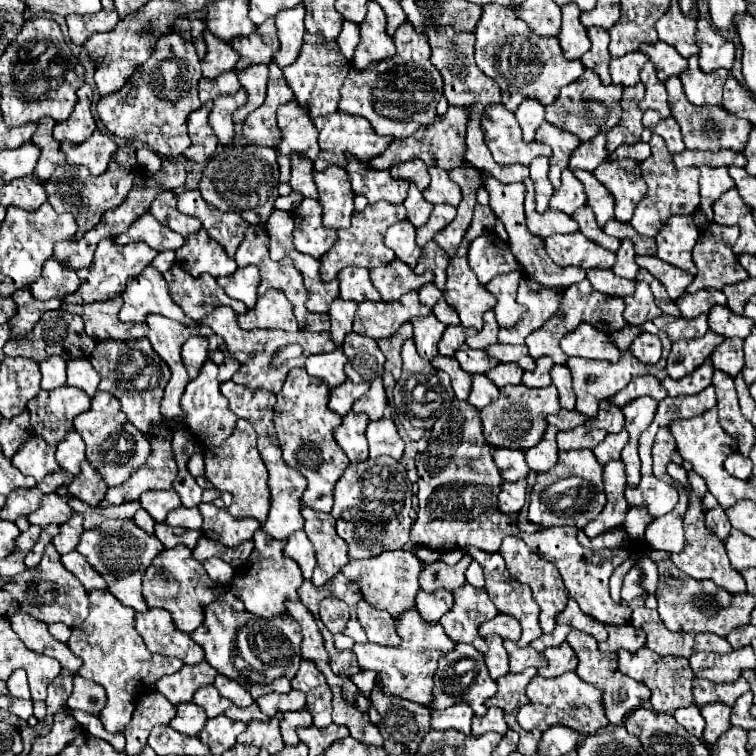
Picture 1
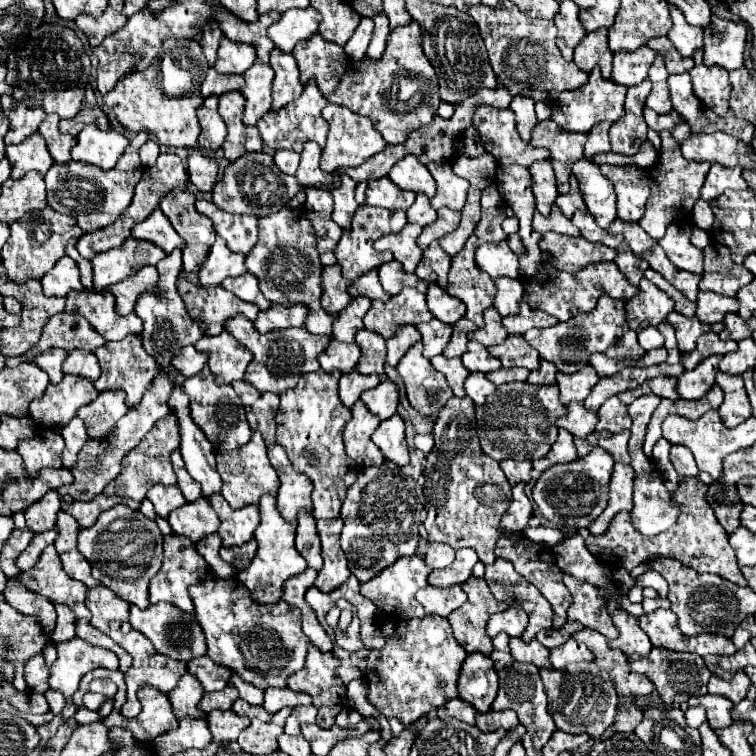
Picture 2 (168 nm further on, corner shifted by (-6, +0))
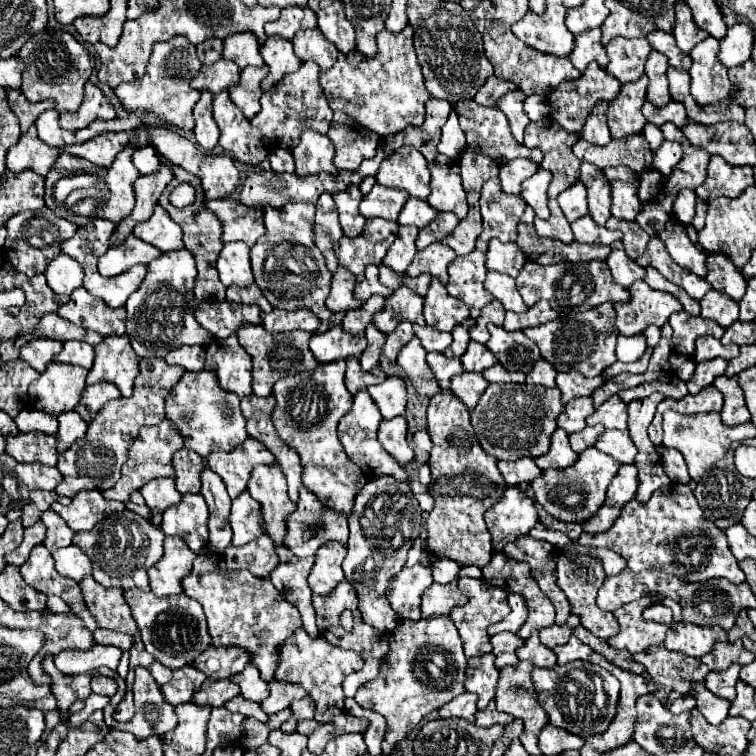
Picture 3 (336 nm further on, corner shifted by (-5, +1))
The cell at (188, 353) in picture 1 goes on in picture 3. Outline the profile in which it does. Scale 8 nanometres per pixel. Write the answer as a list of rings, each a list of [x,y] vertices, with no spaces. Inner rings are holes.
[[[180,346],[178,350],[168,352],[164,360],[184,366],[188,372],[200,372],[204,370],[204,346]]]

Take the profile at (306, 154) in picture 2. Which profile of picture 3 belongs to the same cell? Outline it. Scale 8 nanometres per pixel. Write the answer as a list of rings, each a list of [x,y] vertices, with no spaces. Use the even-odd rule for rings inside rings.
[[[312,130],[302,132],[300,144],[292,150],[292,156],[296,160],[296,174],[298,176],[310,176],[318,172],[330,172],[338,174],[338,170],[332,164],[334,146],[330,144],[330,138]]]

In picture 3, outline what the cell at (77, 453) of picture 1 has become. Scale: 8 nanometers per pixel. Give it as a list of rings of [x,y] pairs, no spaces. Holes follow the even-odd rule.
[[[76,412],[60,414],[60,416],[58,416],[58,422],[60,422],[60,428],[58,428],[56,440],[58,440],[58,454],[62,454],[62,452],[66,452],[78,438],[84,438],[88,426],[86,426],[86,422],[84,422]]]

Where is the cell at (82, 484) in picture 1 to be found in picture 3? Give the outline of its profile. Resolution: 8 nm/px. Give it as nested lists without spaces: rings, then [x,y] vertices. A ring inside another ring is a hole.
[[[142,358],[140,360],[140,376],[134,384],[134,394],[130,398],[118,398],[108,402],[98,416],[88,424],[88,432],[84,438],[74,442],[70,450],[58,454],[58,470],[64,480],[56,486],[58,496],[70,496],[82,490],[106,490],[114,486],[120,478],[120,470],[128,458],[128,446],[138,438],[144,426],[154,426],[166,416],[166,394],[184,374],[182,366],[170,366],[164,358]]]

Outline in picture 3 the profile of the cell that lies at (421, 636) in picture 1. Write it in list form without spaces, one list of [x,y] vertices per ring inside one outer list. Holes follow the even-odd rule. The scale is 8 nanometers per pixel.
[[[448,616],[400,620],[390,634],[390,654],[382,660],[378,678],[366,682],[354,698],[362,708],[380,712],[386,718],[386,742],[396,746],[424,716],[464,692],[464,670],[462,642]]]

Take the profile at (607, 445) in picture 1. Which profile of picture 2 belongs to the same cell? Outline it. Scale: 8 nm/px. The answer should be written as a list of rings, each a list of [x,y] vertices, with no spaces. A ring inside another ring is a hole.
[[[621,431],[617,435],[611,435],[609,439],[599,439],[599,447],[603,447],[607,453],[613,455],[617,463],[631,463],[629,451],[627,451],[629,431]]]

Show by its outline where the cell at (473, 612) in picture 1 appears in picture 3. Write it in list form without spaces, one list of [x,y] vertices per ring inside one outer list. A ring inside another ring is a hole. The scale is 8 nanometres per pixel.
[[[462,576],[458,578],[458,590],[468,596],[468,602],[464,606],[456,606],[452,612],[450,612],[450,618],[454,622],[454,626],[458,628],[460,632],[460,640],[464,644],[464,652],[466,652],[466,658],[472,658],[472,656],[482,656],[482,654],[488,654],[492,652],[492,646],[490,646],[490,636],[486,632],[486,628],[494,622],[500,622],[504,616],[510,614],[510,606],[508,606],[508,598],[506,598],[506,592],[496,588],[496,586],[490,586],[488,582],[484,582],[482,578],[468,578],[468,576]]]

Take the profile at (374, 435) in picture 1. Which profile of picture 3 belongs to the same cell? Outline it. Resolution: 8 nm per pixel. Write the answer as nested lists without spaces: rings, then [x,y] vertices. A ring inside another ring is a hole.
[[[398,416],[392,420],[382,420],[380,428],[378,428],[378,442],[400,466],[406,466],[414,458],[414,452],[406,442],[406,432],[408,432],[408,428],[406,428],[404,416]]]

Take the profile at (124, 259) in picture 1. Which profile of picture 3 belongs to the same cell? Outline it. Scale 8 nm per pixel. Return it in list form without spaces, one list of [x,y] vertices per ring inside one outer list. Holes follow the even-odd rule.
[[[130,234],[120,246],[110,248],[104,256],[100,256],[98,270],[102,276],[112,278],[112,276],[126,272],[134,264],[150,264],[160,254],[162,252],[158,248],[154,248],[152,244],[146,244],[140,238],[136,238],[134,234]]]

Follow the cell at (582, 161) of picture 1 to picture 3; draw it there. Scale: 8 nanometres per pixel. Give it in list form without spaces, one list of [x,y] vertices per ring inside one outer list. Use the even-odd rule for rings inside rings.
[[[598,102],[598,106],[594,106],[590,118],[586,120],[586,126],[582,130],[582,138],[590,144],[598,144],[598,146],[606,146],[612,138],[610,138],[610,128],[608,128],[608,120],[606,120],[606,102]]]

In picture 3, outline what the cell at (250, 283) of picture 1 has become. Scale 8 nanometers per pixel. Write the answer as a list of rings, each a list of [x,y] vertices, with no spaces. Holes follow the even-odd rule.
[[[250,284],[250,286],[230,286],[226,290],[226,298],[230,302],[238,302],[238,304],[258,304],[264,312],[272,310],[270,302],[264,298],[264,294],[258,290],[256,284]]]

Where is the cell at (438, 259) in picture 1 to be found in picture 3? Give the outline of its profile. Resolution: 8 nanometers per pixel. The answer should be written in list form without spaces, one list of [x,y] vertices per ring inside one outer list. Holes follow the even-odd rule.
[[[434,242],[430,244],[428,248],[416,252],[416,258],[420,262],[420,270],[422,272],[428,272],[432,276],[436,276],[442,284],[446,284],[446,278],[448,278],[448,264],[456,258],[454,250],[450,250],[448,246],[440,244],[440,242]]]

